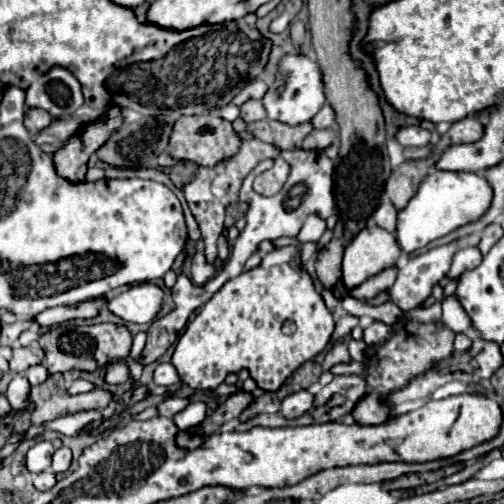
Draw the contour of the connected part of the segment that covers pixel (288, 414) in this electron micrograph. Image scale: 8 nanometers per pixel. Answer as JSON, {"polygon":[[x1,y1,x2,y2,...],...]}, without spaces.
{"polygon":[[299,390,295,394,289,394,281,404,281,414,285,418,297,418,305,414,313,406,313,394,309,390]]}

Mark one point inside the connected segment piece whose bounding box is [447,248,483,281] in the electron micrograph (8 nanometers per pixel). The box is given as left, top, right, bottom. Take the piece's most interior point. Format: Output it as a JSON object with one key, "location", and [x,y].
{"location":[467,258]}

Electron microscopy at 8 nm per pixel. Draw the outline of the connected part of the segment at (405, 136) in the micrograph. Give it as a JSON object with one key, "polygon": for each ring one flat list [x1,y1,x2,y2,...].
{"polygon":[[405,126,395,132,395,140,401,146,427,146,431,140,429,130,423,130,421,126]]}

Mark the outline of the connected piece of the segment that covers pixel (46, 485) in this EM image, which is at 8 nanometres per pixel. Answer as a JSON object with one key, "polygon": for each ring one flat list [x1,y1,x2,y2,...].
{"polygon":[[51,470,39,472,39,474,35,474,35,478,33,478,33,484,35,484,37,490,49,490,49,488,55,486,55,482,57,482,57,478,55,478,55,474,53,474]]}

